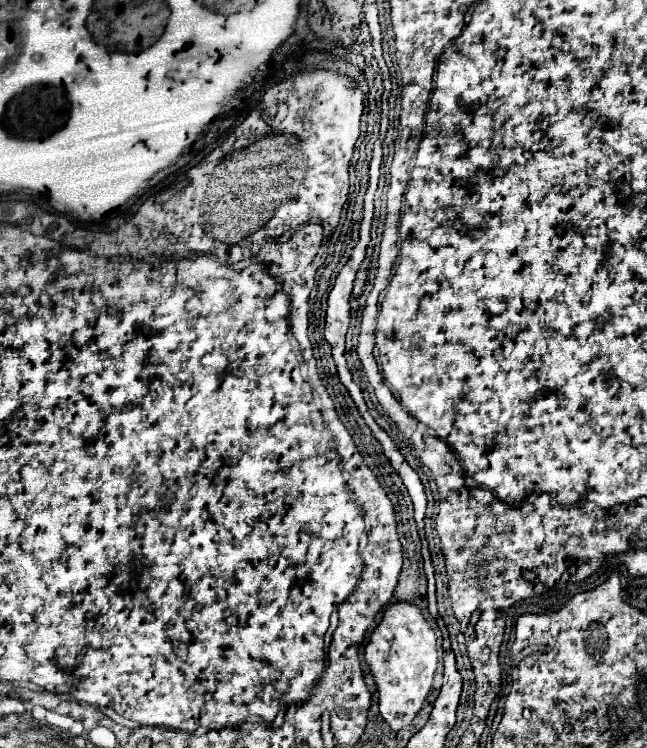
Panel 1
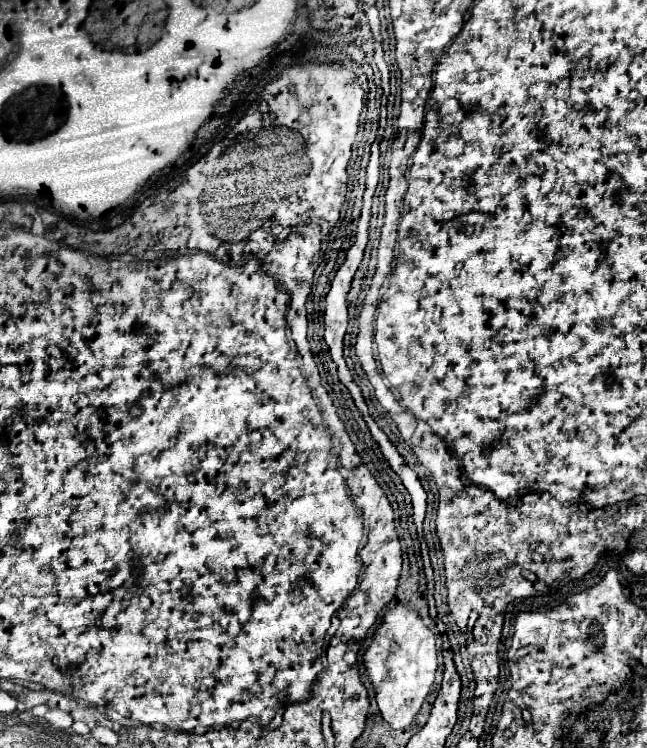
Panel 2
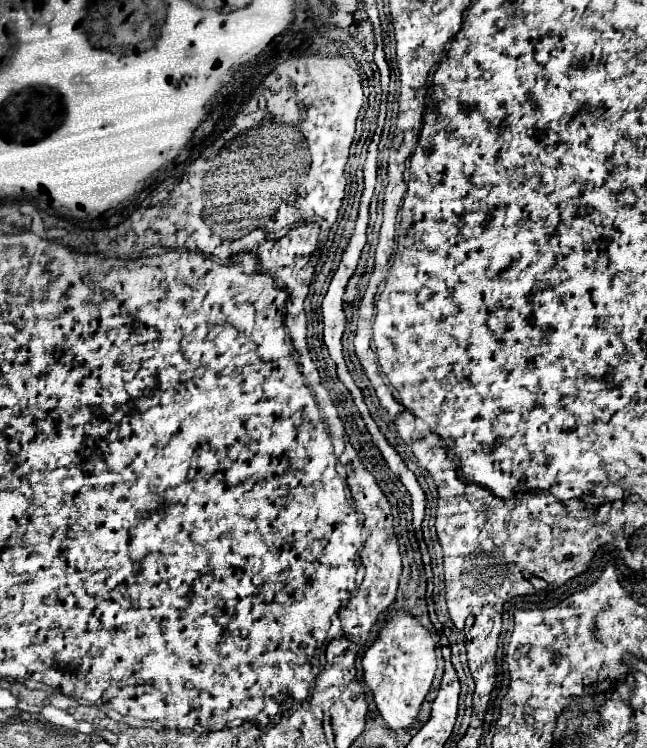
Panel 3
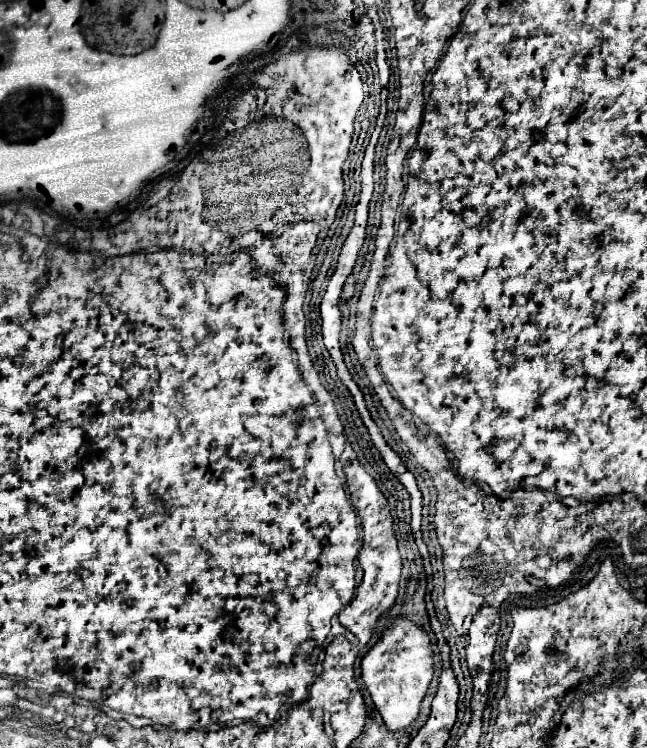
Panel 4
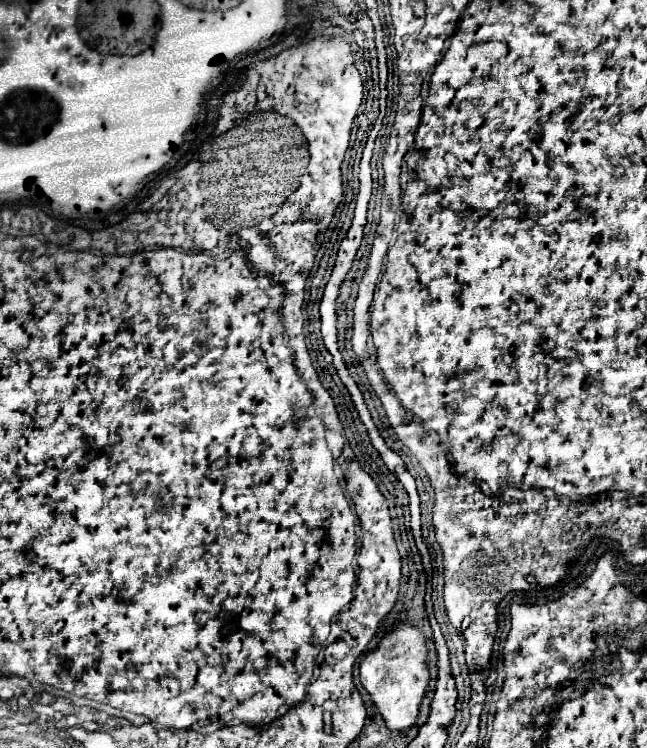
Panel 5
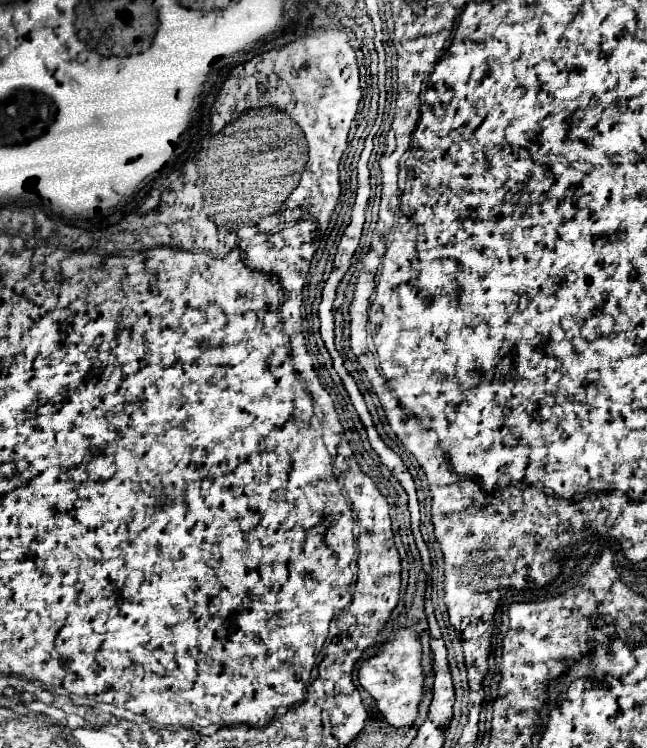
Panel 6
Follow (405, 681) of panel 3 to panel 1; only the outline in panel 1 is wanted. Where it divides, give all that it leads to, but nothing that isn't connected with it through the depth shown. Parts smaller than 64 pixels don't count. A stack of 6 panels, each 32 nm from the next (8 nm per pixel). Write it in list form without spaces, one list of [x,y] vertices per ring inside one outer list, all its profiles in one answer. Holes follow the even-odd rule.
[[[396,602],[384,610],[380,624],[374,628],[366,644],[366,662],[372,668],[378,684],[380,716],[388,722],[390,730],[408,726],[420,712],[436,672],[436,634],[422,616],[420,608],[412,602]]]

